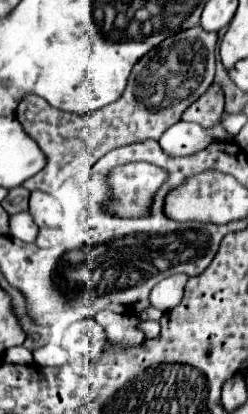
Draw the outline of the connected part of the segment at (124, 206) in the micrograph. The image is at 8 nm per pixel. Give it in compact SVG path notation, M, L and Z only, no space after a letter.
M134 162L112 170L112 198L106 204L108 212L120 218L140 218L148 214L152 196L164 180L166 170L146 162Z

